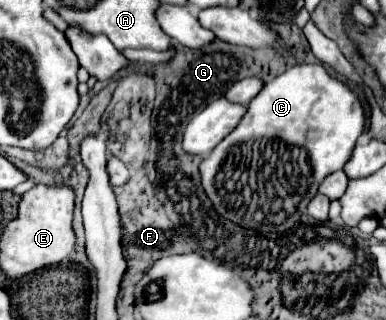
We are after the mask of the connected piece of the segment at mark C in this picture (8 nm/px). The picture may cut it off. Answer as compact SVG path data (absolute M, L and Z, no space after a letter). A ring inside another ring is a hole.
M297 64L265 84L259 96L251 100L239 126L201 162L201 184L207 196L213 198L217 206L215 210L227 220L245 228L259 228L261 232L285 232L297 224L299 214L305 212L323 178L341 170L349 162L363 128L365 110L355 90L351 90L337 76L331 76L323 64Z

